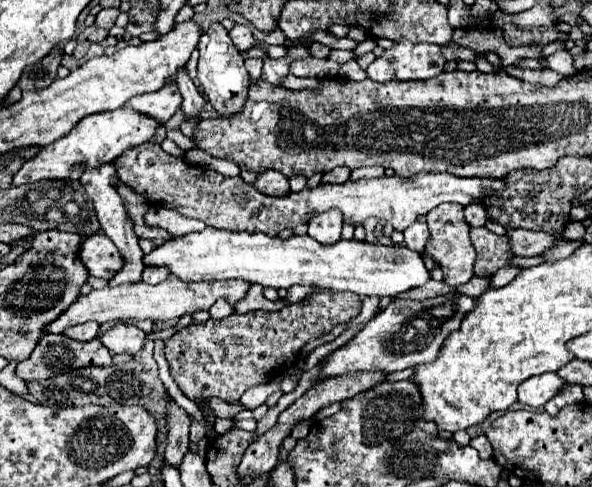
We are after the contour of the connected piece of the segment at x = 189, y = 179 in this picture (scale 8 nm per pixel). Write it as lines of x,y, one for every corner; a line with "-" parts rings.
146,142
142,146
130,148
114,160
120,182
128,184
136,194
146,196
152,204
166,206
182,216
202,220
206,226
222,230
244,230
244,232
264,232
268,236
278,236
284,228
296,228
310,220
310,216
326,212
330,208
340,208
344,218
354,222
364,222
374,216
386,220
394,230
406,230
418,216
428,214
442,202
456,202
468,206
472,202
482,202
490,192
504,188
504,178
458,178
448,172
438,174
416,174
412,178
402,176
382,176
374,180
344,182
332,186
316,186
314,190
304,188
302,192
290,192
286,198
274,198
260,194
254,186
246,184
240,176
226,178
216,170
204,166
190,166
180,158
166,154
158,144

